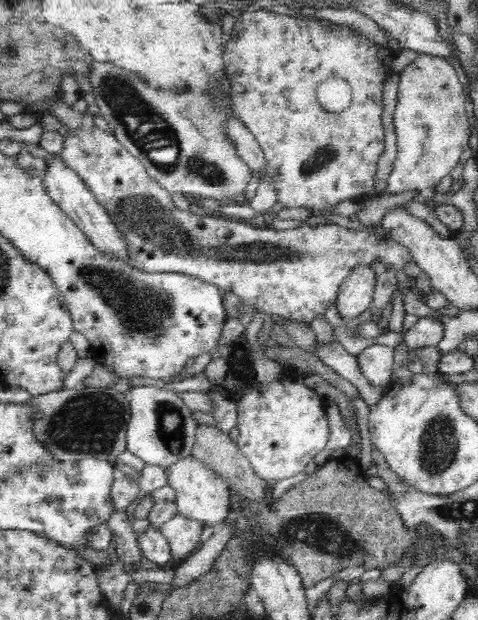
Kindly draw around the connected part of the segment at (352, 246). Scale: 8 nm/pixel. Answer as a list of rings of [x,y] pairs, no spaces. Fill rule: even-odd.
[[[95,125],[91,129],[70,128],[60,153],[95,196],[96,202],[112,218],[126,245],[126,257],[135,267],[148,272],[192,275],[205,283],[216,285],[222,291],[237,293],[256,312],[275,318],[305,324],[313,319],[323,318],[329,305],[337,303],[339,287],[359,262],[372,264],[379,259],[389,270],[395,272],[403,271],[403,267],[413,257],[407,247],[391,238],[337,224],[326,223],[311,227],[302,223],[293,229],[275,230],[272,227],[254,228],[250,224],[217,215],[195,215],[189,208],[175,206],[171,192],[147,173],[143,162],[131,154],[113,133]]]

